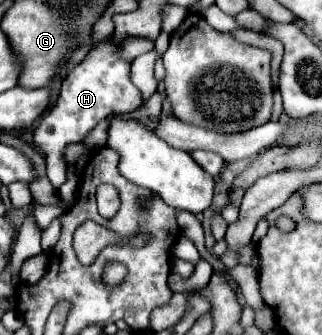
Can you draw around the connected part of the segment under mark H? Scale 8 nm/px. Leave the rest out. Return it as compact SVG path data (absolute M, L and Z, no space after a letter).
M103 42L95 46L85 56L85 60L79 66L75 66L63 80L57 102L51 106L51 110L47 110L39 126L33 130L33 144L47 160L47 178L51 180L55 190L65 182L67 162L63 158L63 152L69 144L81 142L85 134L93 126L97 126L103 118L115 112L121 112L121 114L133 112L143 104L141 92L137 92L137 86L131 84L129 80L129 68L131 68L131 62L121 60L117 46L111 42Z

